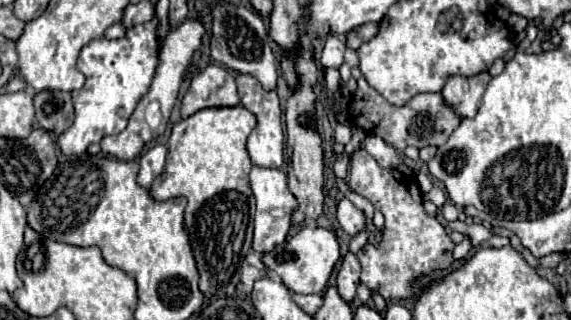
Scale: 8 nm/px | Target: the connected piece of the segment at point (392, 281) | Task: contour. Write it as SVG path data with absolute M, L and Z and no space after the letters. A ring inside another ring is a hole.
M359 148L351 156L349 186L353 192L359 192L371 200L371 204L385 216L385 230L379 244L367 242L359 252L361 282L369 290L379 292L385 300L409 298L411 282L419 276L425 276L431 270L451 270L455 242L435 218L425 214L421 190L413 176L405 176L391 168L381 168L373 156Z

